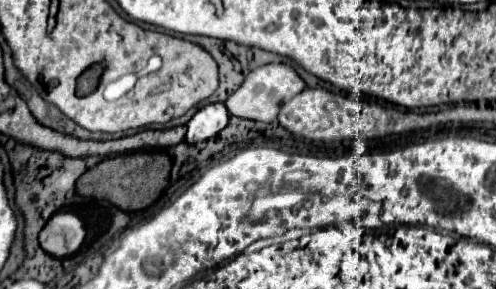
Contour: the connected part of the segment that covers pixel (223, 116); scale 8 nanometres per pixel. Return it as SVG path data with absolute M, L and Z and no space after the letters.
M216 102L200 108L188 122L186 142L200 142L212 138L222 128L226 128L228 120L230 120L230 112L224 102Z

